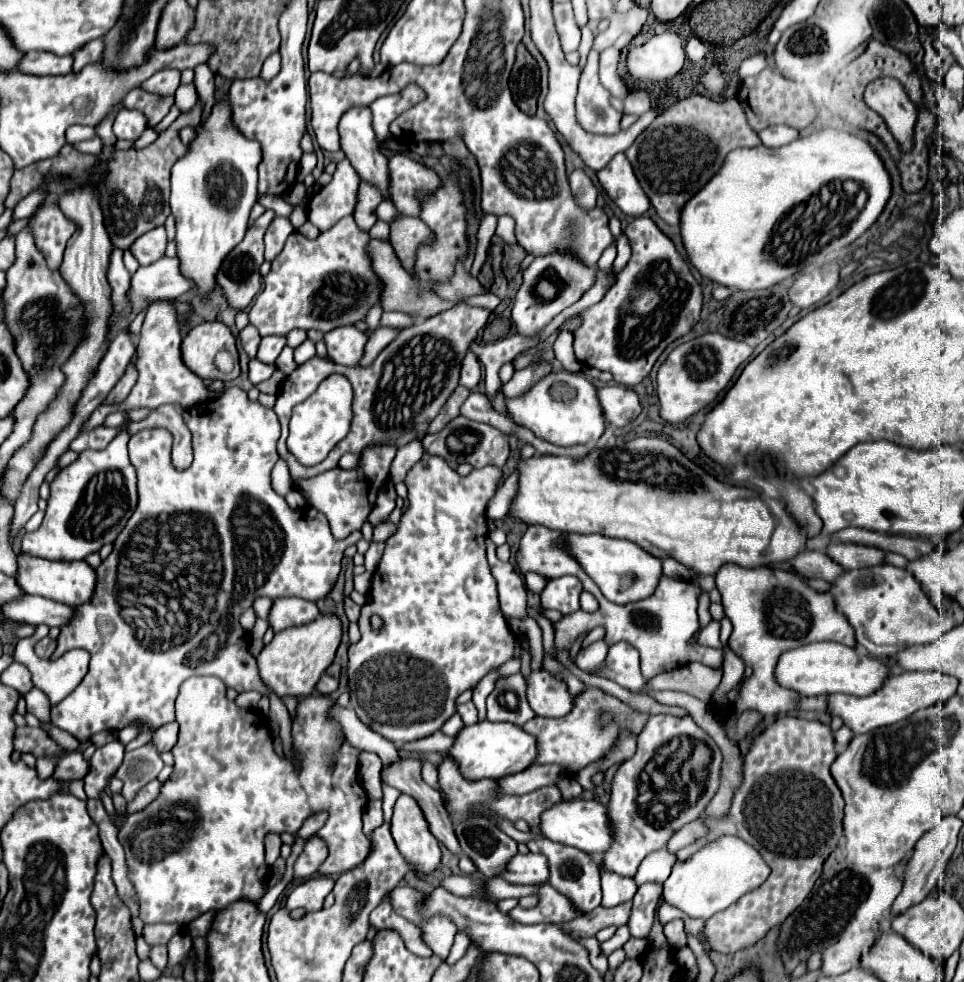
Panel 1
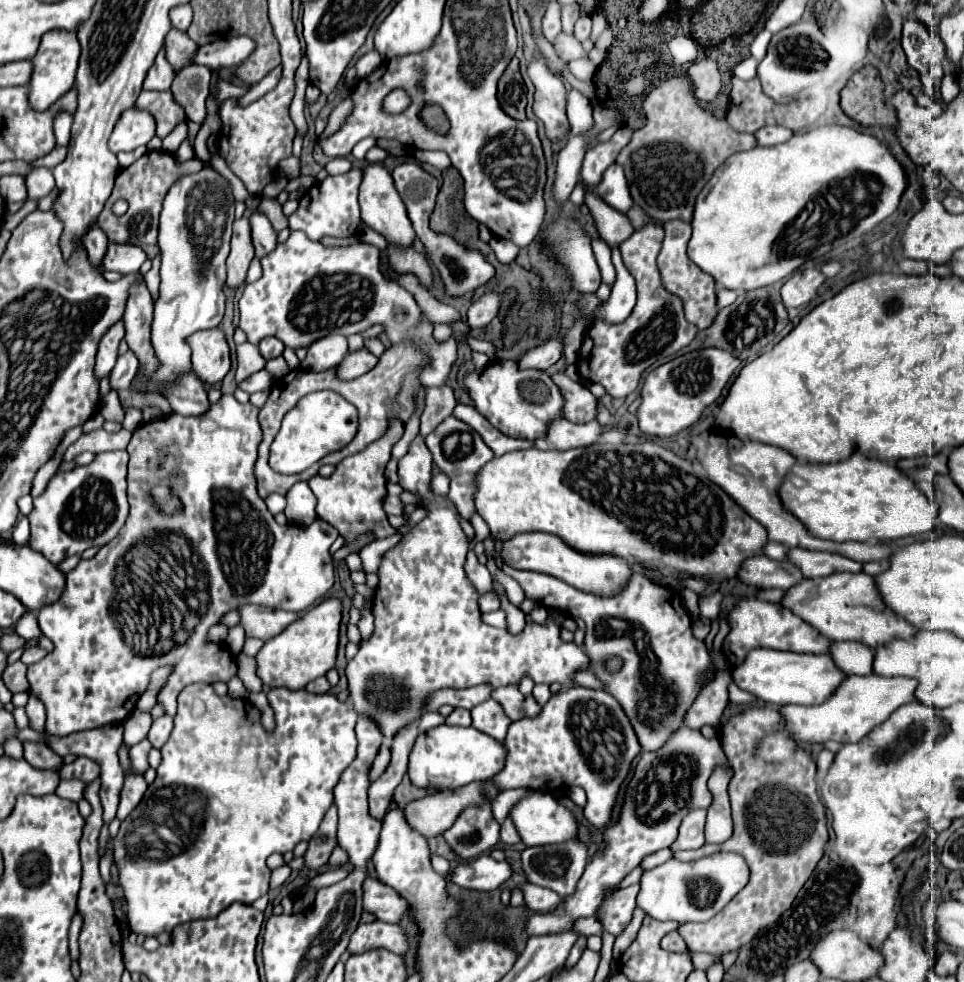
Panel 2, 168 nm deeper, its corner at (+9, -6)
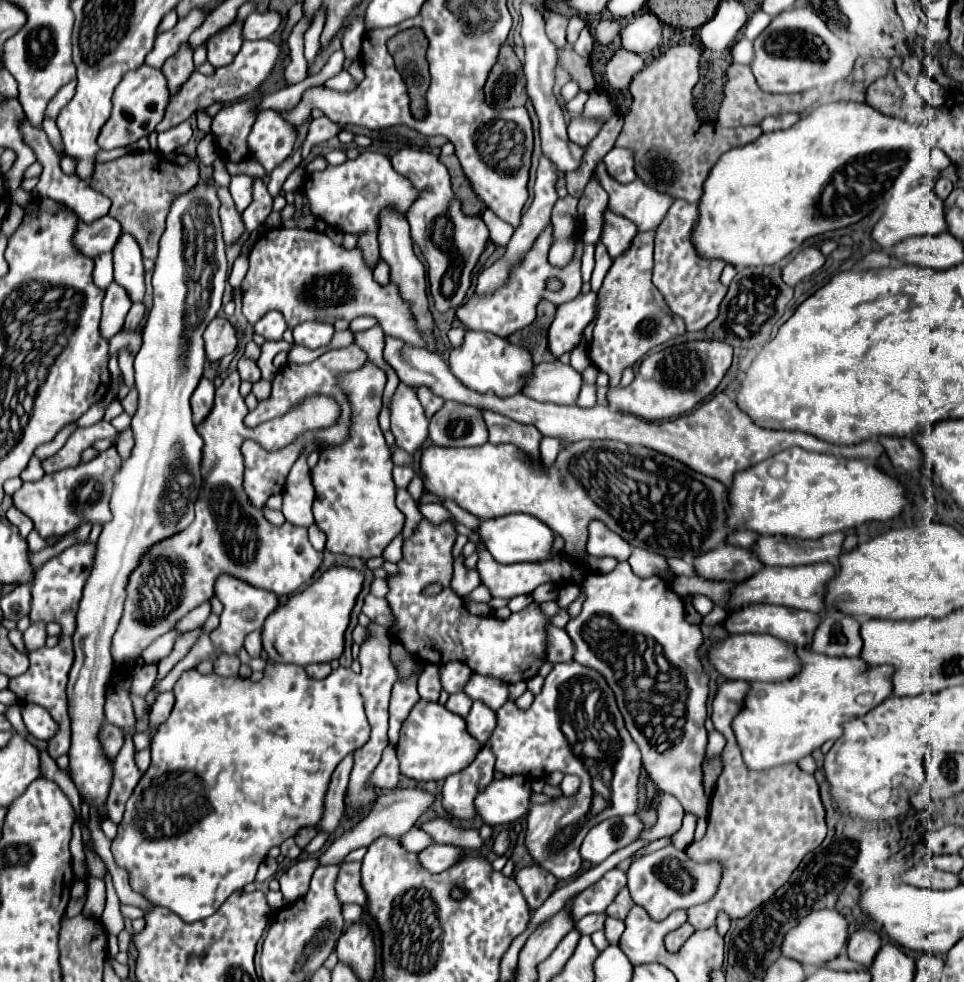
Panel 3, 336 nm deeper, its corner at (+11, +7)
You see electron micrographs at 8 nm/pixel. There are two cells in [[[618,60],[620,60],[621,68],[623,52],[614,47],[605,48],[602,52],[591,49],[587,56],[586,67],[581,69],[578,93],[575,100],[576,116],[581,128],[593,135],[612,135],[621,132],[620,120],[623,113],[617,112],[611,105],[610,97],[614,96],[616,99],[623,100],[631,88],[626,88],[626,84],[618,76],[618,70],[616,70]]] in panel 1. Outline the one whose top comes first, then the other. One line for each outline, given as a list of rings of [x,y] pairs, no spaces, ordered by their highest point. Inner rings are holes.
[[[614,47],[605,48],[602,52],[599,52],[599,80],[602,86],[610,92],[611,96],[623,100],[631,88],[626,88],[626,84],[618,76],[618,70],[616,70],[618,68],[618,60],[620,60],[621,68],[623,52]]]
[[[591,49],[585,68],[581,69],[575,100],[576,116],[581,128],[593,135],[612,135],[621,132],[623,113],[610,103],[610,92],[599,80],[599,51]]]

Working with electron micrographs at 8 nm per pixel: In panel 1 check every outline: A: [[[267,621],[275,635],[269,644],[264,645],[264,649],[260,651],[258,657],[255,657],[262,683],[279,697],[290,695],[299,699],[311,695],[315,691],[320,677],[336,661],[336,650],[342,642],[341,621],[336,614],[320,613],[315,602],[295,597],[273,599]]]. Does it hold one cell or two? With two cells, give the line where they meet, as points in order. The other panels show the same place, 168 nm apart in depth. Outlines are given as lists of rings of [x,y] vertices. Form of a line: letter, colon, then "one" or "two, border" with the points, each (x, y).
A: two, border (321, 613), (316, 619), (312, 619), (307, 623), (294, 624), (275, 633)

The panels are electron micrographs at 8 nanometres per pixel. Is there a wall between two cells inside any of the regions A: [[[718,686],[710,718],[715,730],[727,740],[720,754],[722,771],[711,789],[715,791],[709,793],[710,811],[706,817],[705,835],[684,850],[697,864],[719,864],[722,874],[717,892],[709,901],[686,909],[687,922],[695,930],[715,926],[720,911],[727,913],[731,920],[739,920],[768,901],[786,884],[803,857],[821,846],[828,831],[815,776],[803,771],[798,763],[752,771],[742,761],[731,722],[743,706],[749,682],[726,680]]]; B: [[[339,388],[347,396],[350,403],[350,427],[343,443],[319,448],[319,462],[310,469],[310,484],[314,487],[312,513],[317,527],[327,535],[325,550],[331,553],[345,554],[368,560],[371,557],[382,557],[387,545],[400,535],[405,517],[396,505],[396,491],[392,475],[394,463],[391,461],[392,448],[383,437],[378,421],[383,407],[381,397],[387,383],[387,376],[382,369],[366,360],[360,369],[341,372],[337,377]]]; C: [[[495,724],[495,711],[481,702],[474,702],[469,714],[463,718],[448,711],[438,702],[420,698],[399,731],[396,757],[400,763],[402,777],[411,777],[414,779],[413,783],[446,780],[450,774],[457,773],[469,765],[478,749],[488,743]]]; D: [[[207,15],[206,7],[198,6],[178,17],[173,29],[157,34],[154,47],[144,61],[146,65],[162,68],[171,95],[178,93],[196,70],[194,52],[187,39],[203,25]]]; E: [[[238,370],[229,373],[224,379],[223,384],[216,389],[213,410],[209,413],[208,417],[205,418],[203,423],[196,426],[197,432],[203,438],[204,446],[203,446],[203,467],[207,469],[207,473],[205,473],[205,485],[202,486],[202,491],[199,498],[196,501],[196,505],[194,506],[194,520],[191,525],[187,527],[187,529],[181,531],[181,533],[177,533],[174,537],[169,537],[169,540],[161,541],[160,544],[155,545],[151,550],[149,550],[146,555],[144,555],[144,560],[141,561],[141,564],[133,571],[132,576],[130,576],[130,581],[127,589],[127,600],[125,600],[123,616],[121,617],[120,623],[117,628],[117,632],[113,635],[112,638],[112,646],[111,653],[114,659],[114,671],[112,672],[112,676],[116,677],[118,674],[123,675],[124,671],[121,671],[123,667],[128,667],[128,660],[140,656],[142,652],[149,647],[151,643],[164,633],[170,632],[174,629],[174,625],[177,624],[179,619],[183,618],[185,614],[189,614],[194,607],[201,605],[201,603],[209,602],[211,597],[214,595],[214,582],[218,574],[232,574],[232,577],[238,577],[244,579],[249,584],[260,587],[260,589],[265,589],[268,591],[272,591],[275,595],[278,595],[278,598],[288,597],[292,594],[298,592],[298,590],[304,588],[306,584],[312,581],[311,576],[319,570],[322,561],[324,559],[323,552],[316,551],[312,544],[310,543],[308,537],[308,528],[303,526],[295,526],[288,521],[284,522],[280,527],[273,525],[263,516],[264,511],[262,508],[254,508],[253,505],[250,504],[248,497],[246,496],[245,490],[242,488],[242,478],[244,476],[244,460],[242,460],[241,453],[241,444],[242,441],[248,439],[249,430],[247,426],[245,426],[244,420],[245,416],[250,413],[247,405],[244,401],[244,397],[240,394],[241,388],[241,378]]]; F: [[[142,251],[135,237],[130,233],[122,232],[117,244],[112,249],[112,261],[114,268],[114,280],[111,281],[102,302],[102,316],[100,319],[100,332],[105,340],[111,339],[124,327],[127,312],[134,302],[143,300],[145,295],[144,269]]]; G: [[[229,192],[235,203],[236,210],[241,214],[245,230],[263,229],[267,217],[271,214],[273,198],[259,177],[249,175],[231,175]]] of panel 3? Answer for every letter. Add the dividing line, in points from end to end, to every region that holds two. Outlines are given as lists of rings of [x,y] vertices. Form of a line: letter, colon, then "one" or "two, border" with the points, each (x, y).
A: one
B: one
C: two, border (464, 717), (465, 730), (481, 745)
D: two, border (186, 42), (162, 65), (162, 68)
E: one
F: two, border (113, 280), (125, 289), (133, 302)
G: two, border (252, 178), (251, 199), (241, 214)

